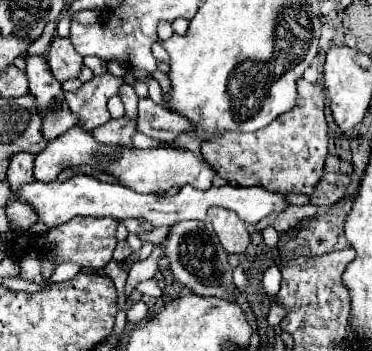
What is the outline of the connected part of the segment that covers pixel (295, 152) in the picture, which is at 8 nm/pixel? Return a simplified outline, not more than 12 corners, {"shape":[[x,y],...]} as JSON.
{"shape":[[324,88],[292,110],[202,142],[218,176],[312,194],[324,174]]}

